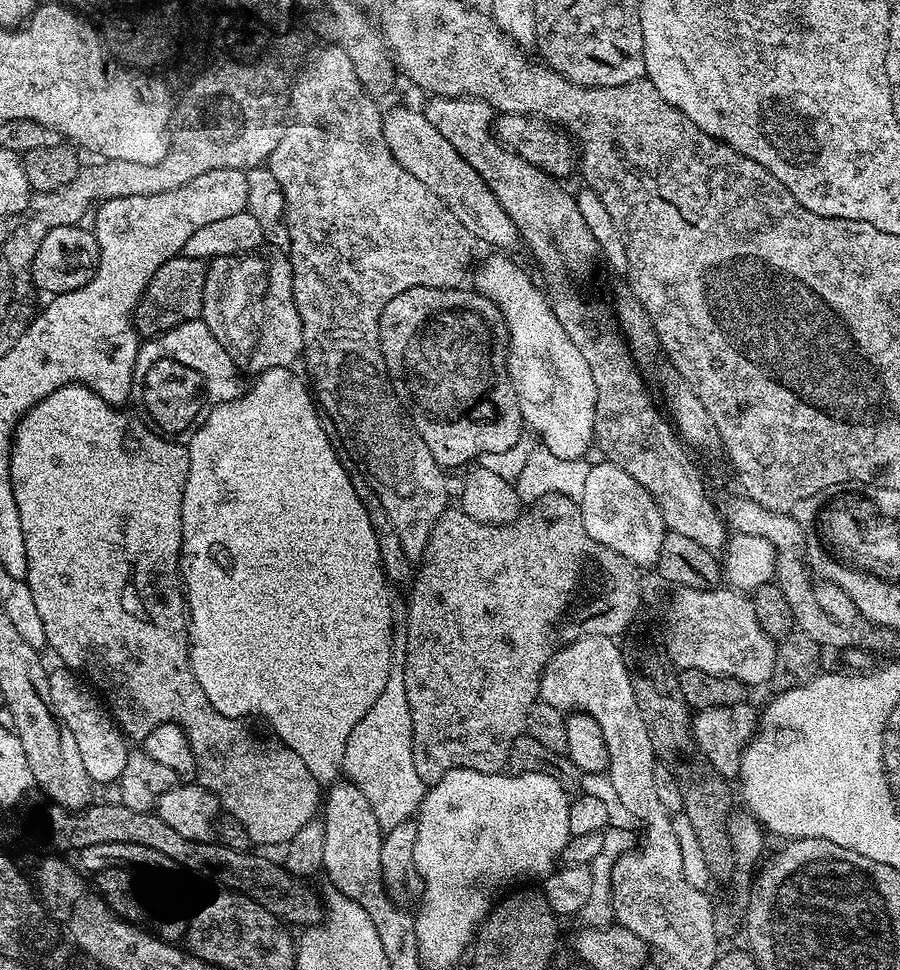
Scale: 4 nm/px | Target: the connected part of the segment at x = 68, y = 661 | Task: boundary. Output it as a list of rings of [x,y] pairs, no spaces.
[[[67,384],[54,390],[54,394],[42,398],[42,402],[38,402],[30,411],[25,412],[12,437],[10,482],[14,490],[14,502],[18,506],[18,518],[22,518],[22,538],[26,542],[28,559],[26,579],[30,586],[30,594],[34,594],[38,615],[42,617],[42,627],[46,630],[48,639],[47,647],[53,648],[60,655],[61,665],[75,670],[81,677],[89,676],[100,687],[99,695],[106,701],[112,719],[129,741],[143,742],[152,728],[160,723],[176,723],[180,726],[189,739],[190,750],[193,751],[196,763],[194,776],[199,784],[206,790],[215,792],[221,809],[227,815],[242,822],[246,834],[250,834],[253,845],[284,846],[294,838],[294,834],[298,833],[302,826],[306,826],[317,815],[322,804],[322,784],[310,774],[306,763],[297,760],[297,755],[288,752],[286,746],[240,744],[242,740],[240,728],[238,730],[216,728],[218,718],[212,709],[208,708],[206,694],[194,684],[192,672],[184,660],[184,640],[180,640],[180,636],[184,636],[184,612],[180,612],[180,592],[176,592],[176,544],[180,544],[180,487],[186,482],[190,470],[188,450],[183,443],[159,436],[139,415],[131,416],[124,411],[128,410],[107,404],[87,384]]]

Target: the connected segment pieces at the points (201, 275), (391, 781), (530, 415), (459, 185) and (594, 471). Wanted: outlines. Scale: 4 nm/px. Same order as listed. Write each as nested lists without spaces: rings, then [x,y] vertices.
[[[183,254],[158,266],[154,278],[150,278],[147,290],[136,304],[136,311],[132,313],[132,323],[141,337],[161,336],[163,332],[174,330],[188,320],[201,319],[204,315],[202,294],[206,286],[207,273],[208,264],[205,261]]]
[[[393,655],[390,678],[386,678],[386,690],[378,694],[378,702],[374,702],[370,719],[354,726],[346,746],[343,771],[347,779],[356,784],[362,794],[366,794],[381,830],[413,819],[419,812],[426,786],[422,778],[418,778],[418,770],[414,770],[412,719],[404,685],[403,655]]]
[[[492,254],[488,261],[477,267],[474,272],[474,280],[476,276],[475,291],[481,292],[486,298],[490,298],[490,302],[494,302],[500,308],[500,317],[504,319],[504,325],[508,328],[506,337],[506,359],[508,362],[508,373],[510,374],[510,382],[514,386],[514,394],[518,394],[518,406],[522,410],[522,418],[525,425],[529,429],[532,428],[537,432],[539,443],[550,450],[550,454],[557,455],[558,458],[568,458],[570,460],[578,460],[584,458],[590,448],[593,447],[594,441],[594,402],[596,401],[596,391],[594,390],[594,377],[590,375],[590,366],[586,366],[586,358],[582,358],[582,354],[578,351],[578,346],[574,346],[567,336],[566,330],[562,330],[562,322],[558,322],[558,318],[554,314],[549,297],[540,293],[538,285],[534,284],[530,277],[511,260],[508,254]]]
[[[399,106],[385,111],[383,118],[384,137],[396,161],[438,197],[452,211],[454,218],[458,218],[458,222],[470,230],[473,238],[479,243],[481,240],[484,244],[493,244],[496,250],[512,250],[508,248],[518,244],[514,222],[510,214],[502,210],[490,186],[486,186],[474,166],[470,166],[470,162],[466,162],[466,158],[462,158],[462,154],[458,154],[458,150],[454,150],[454,146],[450,146],[450,142],[446,142],[438,130],[434,130],[434,126],[430,126],[423,111]]]
[[[610,463],[589,467],[586,486],[578,497],[586,534],[596,544],[606,546],[637,566],[655,566],[666,535],[664,519],[654,498],[626,470]]]

